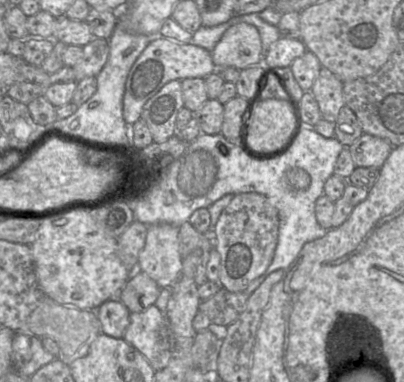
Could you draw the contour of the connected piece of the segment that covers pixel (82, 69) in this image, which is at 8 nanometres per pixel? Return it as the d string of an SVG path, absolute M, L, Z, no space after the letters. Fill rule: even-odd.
M93 38L82 48L83 56L73 66L76 82L99 74L109 56L109 39Z

